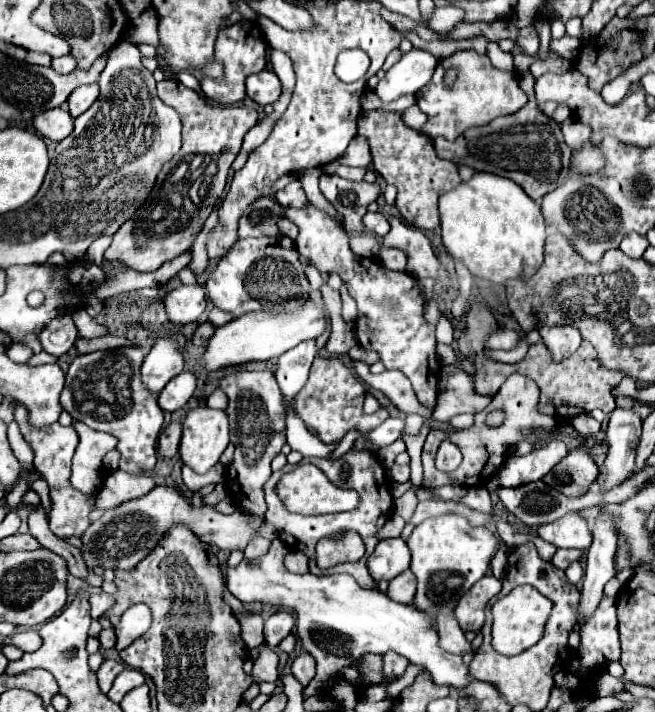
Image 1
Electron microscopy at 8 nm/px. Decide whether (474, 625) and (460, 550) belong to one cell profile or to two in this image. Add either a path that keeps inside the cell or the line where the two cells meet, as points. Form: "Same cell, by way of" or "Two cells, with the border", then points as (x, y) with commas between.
Two cells, with the border (453, 616), (454, 611), (458, 606), (459, 600), (476, 584), (476, 581), (479, 581), (483, 576), (486, 576), (488, 573), (490, 573)

